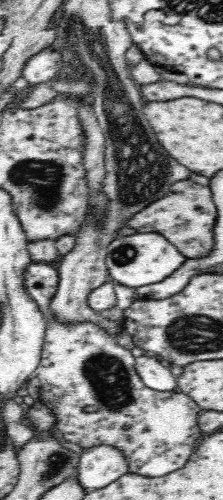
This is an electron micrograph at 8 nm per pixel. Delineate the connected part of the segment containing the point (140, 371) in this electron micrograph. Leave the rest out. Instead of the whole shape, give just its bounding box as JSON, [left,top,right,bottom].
[135,355,177,392]

